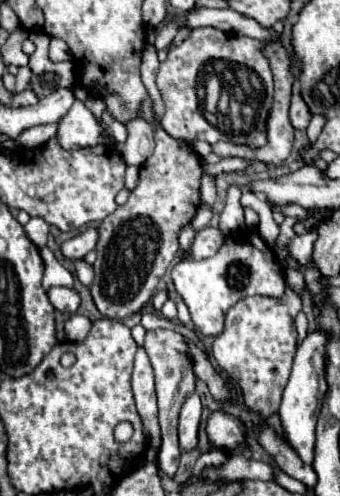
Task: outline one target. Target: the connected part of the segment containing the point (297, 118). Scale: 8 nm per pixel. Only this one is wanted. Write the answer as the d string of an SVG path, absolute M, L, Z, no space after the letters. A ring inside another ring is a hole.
M295 83L293 87L293 99L291 99L291 109L289 109L289 119L291 125L295 129L307 129L309 121L311 121L311 111L307 107L307 103L301 97L301 85Z

